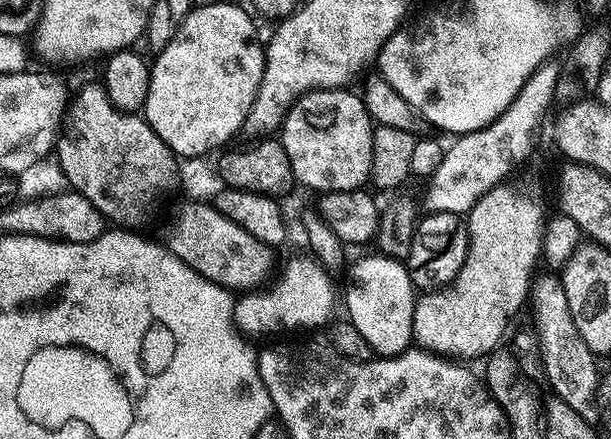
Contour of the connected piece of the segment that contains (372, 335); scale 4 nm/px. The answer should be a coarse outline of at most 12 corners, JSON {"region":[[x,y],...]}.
{"region":[[384,254],[351,270],[347,318],[378,357],[413,342],[417,294]]}

